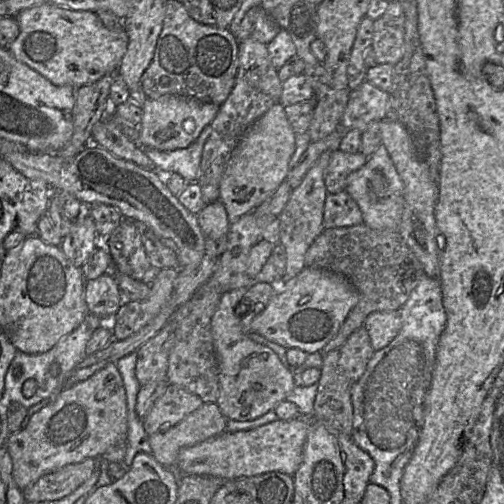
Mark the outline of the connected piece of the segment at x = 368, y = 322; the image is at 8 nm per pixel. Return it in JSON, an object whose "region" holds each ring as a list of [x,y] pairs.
{"region":[[[400,310],[370,313],[364,322],[364,326],[367,329],[374,351],[387,346],[397,336],[401,325]]]}

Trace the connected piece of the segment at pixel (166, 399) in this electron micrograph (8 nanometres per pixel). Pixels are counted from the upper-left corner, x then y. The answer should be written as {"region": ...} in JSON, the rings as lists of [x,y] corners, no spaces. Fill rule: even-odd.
{"region":[[[169,384],[143,419],[145,432],[150,436],[165,432],[203,405],[202,399],[177,385]]]}

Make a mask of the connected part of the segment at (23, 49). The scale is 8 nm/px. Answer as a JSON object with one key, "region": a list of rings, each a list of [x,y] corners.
{"region":[[[45,3],[19,12],[15,18],[20,33],[8,46],[8,50],[18,61],[57,86],[79,88],[92,84],[118,71],[127,51],[129,38],[126,31],[107,29],[97,14],[91,11],[72,10]]]}

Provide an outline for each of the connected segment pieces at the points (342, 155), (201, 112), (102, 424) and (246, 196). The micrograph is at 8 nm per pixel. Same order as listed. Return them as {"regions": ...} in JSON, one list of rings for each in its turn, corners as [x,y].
{"regions":[[[[333,150],[324,174],[324,184],[328,194],[345,191],[347,177],[366,164],[368,157],[361,152],[355,154]]],[[[167,94],[156,99],[147,97],[143,105],[143,117],[138,127],[137,142],[144,148],[159,151],[188,148],[204,128],[212,123],[219,109],[220,105],[184,96]]],[[[109,363],[88,379],[64,388],[25,428],[12,433],[4,447],[12,459],[13,479],[23,491],[45,474],[87,458],[100,458],[111,447],[126,443],[127,435],[125,387],[116,363]]],[[[280,103],[272,106],[246,130],[231,153],[219,185],[218,201],[224,205],[230,224],[253,211],[286,180],[289,162],[296,148],[295,135],[285,107]]]]}

